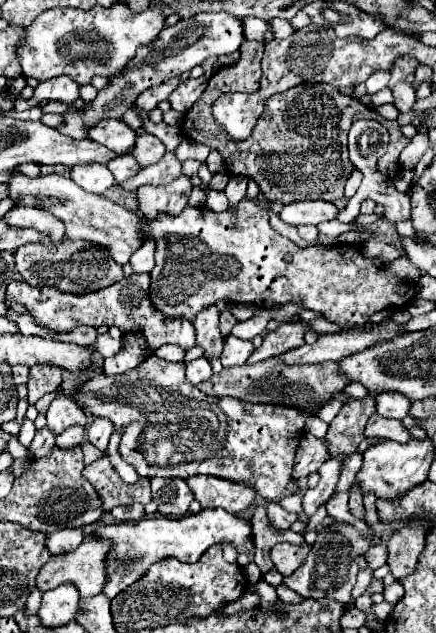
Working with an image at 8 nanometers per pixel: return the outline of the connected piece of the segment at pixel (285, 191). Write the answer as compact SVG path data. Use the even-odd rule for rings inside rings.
M244 41L244 45L240 45L240 53L242 57L236 65L220 67L212 75L202 97L182 119L182 135L196 143L208 145L210 149L218 149L230 175L244 175L254 179L270 201L280 201L284 205L304 199L324 199L334 203L344 197L344 185L352 173L352 163L348 159L346 147L348 129L356 119L374 119L382 123L390 133L388 153L380 159L378 169L380 173L396 179L398 157L410 143L410 139L400 133L400 125L396 121L384 119L374 109L362 105L354 97L342 95L336 87L324 83L296 85L280 95L270 97L264 105L260 121L256 123L256 131L252 131L248 139L226 139L226 131L220 123L216 123L210 107L220 95L240 91L240 79L252 79L252 67L260 67L264 45L260 45L260 41Z

